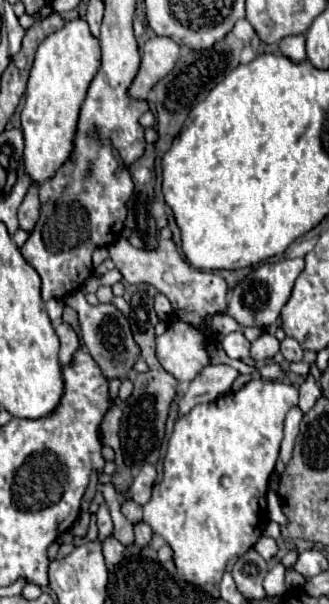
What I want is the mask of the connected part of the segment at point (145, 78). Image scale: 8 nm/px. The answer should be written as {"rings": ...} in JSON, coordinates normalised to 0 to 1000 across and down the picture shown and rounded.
{"rings":[[[462,61],[432,78],[432,104],[426,114],[389,147],[389,157],[401,164],[444,164],[450,151],[498,127],[511,118],[523,118],[529,104],[541,101],[547,75],[523,71],[523,65],[498,61]]]}

